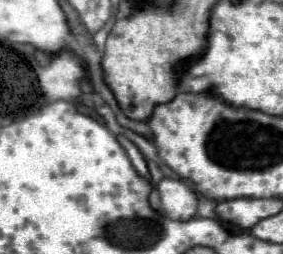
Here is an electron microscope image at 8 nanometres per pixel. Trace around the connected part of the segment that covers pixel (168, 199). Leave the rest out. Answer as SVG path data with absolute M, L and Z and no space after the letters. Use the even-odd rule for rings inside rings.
M165 177L157 189L161 195L163 211L169 219L187 221L197 215L197 195L185 181Z

